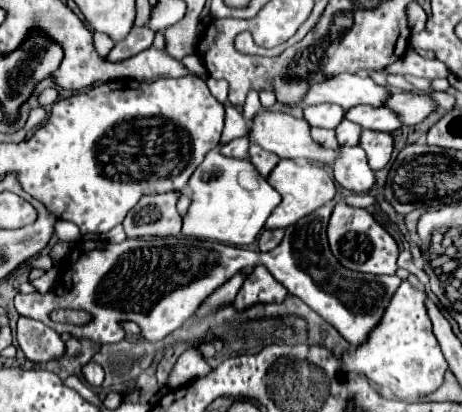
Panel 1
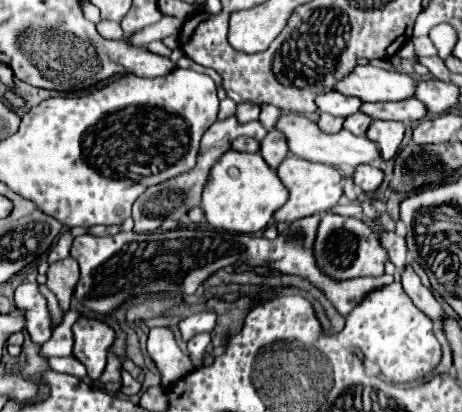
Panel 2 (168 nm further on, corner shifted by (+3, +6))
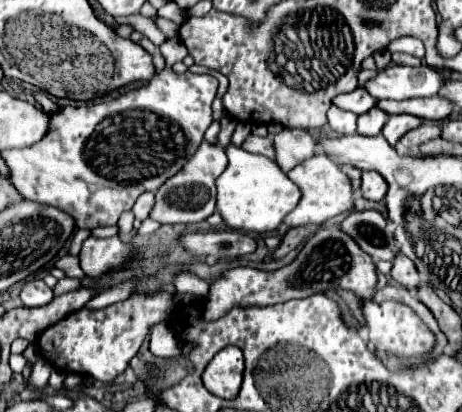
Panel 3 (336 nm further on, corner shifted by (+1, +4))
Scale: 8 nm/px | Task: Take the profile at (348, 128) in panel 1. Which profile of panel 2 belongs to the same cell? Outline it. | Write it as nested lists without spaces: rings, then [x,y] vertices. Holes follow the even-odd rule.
[[[354,113],[354,115],[350,115],[350,117],[344,121],[344,129],[352,131],[352,133],[356,133],[356,135],[364,135],[364,133],[368,131],[370,123],[372,123],[372,117],[368,117],[368,115],[364,115],[364,113]]]

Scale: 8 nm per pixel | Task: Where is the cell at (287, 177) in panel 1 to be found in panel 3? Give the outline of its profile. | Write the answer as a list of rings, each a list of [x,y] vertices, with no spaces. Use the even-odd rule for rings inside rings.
[[[314,155],[306,161],[302,161],[298,167],[294,167],[288,177],[300,187],[302,191],[302,199],[296,205],[294,211],[290,211],[284,219],[284,223],[288,227],[298,227],[298,225],[320,225],[326,219],[332,219],[344,211],[348,211],[352,207],[352,187],[350,187],[350,179],[340,171],[340,167],[330,161],[326,155]]]

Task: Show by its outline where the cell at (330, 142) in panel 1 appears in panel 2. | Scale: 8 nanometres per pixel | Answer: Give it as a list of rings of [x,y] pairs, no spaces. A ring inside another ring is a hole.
[[[320,113],[320,121],[318,121],[318,125],[320,125],[320,129],[324,129],[326,133],[338,133],[344,125],[344,117],[334,117],[334,115],[330,115],[330,113]]]

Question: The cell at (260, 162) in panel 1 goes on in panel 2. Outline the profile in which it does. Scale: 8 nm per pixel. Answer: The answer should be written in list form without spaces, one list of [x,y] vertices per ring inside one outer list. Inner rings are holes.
[[[270,131],[264,141],[260,143],[260,155],[264,157],[264,161],[270,165],[270,169],[278,169],[278,165],[286,159],[286,155],[290,153],[286,137],[280,131]]]

